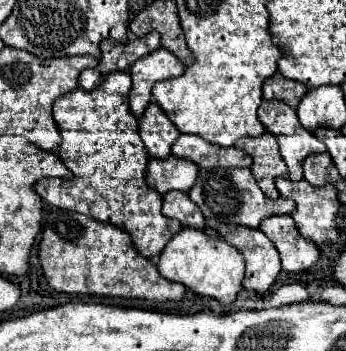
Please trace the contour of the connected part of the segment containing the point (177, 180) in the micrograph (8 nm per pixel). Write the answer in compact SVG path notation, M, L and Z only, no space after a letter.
M169 155L167 159L149 159L147 169L147 185L161 195L167 191L189 191L197 181L197 165L187 159L177 159Z

